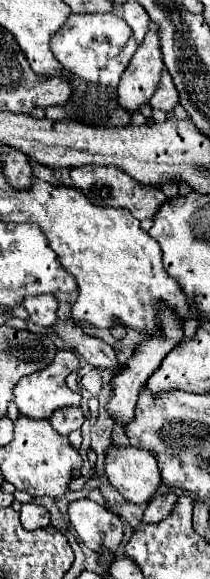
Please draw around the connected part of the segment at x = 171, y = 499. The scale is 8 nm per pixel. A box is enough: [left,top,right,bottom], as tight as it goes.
[143,493,177,523]

